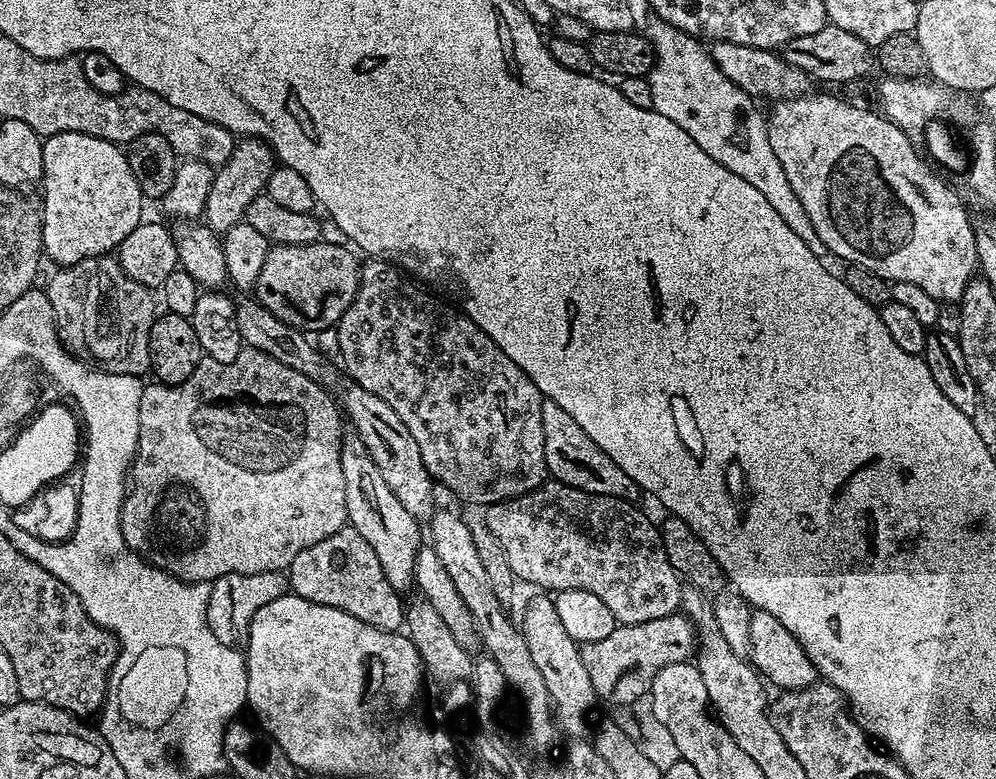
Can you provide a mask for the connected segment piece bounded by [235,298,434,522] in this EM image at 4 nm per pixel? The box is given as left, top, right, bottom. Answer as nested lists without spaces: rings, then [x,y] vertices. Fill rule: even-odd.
[[[255,299],[239,301],[235,305],[235,315],[240,336],[247,347],[262,350],[270,354],[270,358],[278,358],[278,362],[298,370],[312,380],[317,380],[325,388],[334,389],[334,399],[341,413],[346,417],[347,423],[349,420],[356,427],[353,428],[354,435],[362,438],[366,450],[370,450],[370,458],[374,458],[374,466],[378,466],[378,471],[382,473],[386,486],[394,490],[398,502],[402,502],[402,506],[410,510],[415,520],[431,521],[434,515],[434,507],[432,508],[434,484],[426,470],[426,462],[422,462],[418,442],[414,442],[410,430],[406,430],[402,418],[394,414],[394,409],[386,406],[386,402],[382,402],[378,394],[370,394],[370,390],[358,386],[358,382],[354,382],[347,375],[340,374],[336,380],[335,374],[328,369],[327,362],[320,357],[319,350],[308,341],[311,339],[300,329],[292,328],[276,316],[271,316]]]

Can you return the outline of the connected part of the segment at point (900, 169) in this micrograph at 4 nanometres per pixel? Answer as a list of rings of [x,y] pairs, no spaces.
[[[813,90],[807,96],[795,96],[789,100],[778,100],[771,105],[772,113],[767,113],[768,137],[770,147],[774,149],[774,155],[778,162],[782,162],[782,170],[786,170],[786,178],[798,194],[798,202],[810,214],[810,222],[814,222],[814,230],[818,230],[818,238],[822,238],[825,249],[833,252],[840,260],[848,260],[849,265],[857,268],[865,268],[874,274],[878,274],[884,280],[897,284],[898,282],[914,282],[921,290],[926,290],[930,298],[941,302],[959,302],[966,286],[974,279],[978,272],[976,262],[976,243],[974,242],[974,230],[972,229],[972,216],[964,209],[962,201],[956,197],[956,192],[948,184],[943,184],[932,173],[933,165],[923,155],[916,153],[913,137],[906,135],[894,122],[890,122],[879,111],[871,112],[868,108],[859,108],[856,104],[847,104],[836,96],[831,96],[831,91]]]

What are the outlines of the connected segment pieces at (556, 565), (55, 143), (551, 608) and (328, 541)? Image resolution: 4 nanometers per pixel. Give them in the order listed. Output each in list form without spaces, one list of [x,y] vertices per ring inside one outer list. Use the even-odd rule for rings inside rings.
[[[549,478],[524,496],[487,505],[486,523],[490,534],[502,542],[502,550],[506,550],[506,559],[517,581],[524,583],[525,580],[536,590],[551,590],[556,594],[570,590],[598,594],[598,598],[610,606],[617,625],[641,624],[654,618],[666,618],[679,609],[682,581],[674,566],[670,566],[670,558],[666,558],[659,527],[636,506],[630,500],[595,496]]]
[[[59,132],[44,140],[42,150],[44,174],[44,204],[42,200],[42,238],[43,255],[48,256],[56,266],[77,264],[91,256],[112,254],[119,249],[120,243],[142,222],[146,197],[138,186],[134,174],[130,174],[130,162],[125,149],[119,144],[111,144],[90,134],[81,132]]]
[[[536,594],[525,606],[520,620],[518,616],[518,627],[526,638],[530,658],[534,658],[534,666],[538,666],[542,678],[546,678],[546,690],[550,690],[557,725],[563,731],[565,728],[572,738],[583,737],[580,735],[588,728],[588,711],[598,704],[598,697],[594,682],[590,682],[590,673],[586,671],[586,666],[582,666],[581,645],[566,634],[555,599],[548,594]]]
[[[350,526],[322,538],[322,542],[314,542],[314,546],[306,546],[306,550],[302,550],[302,554],[290,562],[286,579],[293,596],[301,596],[322,606],[334,606],[334,610],[346,610],[346,614],[354,614],[354,618],[378,630],[400,632],[405,627],[405,601],[401,593],[396,592],[390,582],[386,582],[386,574],[382,574],[382,565],[378,563],[378,554],[374,554],[373,541],[368,536],[358,534],[358,530]]]

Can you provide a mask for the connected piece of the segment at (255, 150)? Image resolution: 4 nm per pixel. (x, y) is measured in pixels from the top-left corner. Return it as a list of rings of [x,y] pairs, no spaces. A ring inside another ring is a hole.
[[[245,136],[237,139],[236,148],[230,154],[226,163],[219,165],[218,171],[212,177],[210,195],[206,198],[203,223],[210,231],[223,234],[230,226],[244,220],[246,210],[254,198],[265,195],[270,174],[278,167],[276,155],[272,147],[259,140],[257,136]]]

